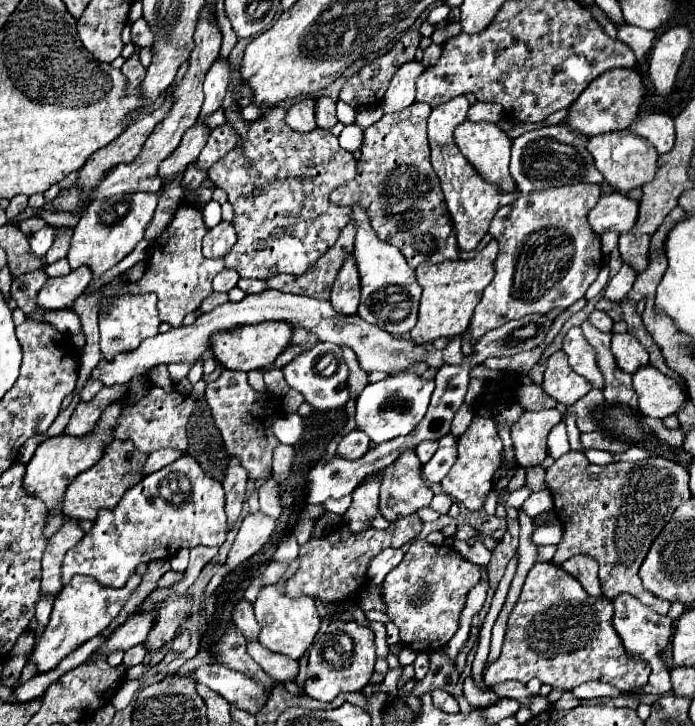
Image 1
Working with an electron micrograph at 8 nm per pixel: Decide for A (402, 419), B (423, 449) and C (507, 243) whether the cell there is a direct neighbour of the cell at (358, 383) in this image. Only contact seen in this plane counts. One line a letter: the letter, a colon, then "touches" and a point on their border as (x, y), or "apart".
A: touches (361, 391)
B: apart
C: apart

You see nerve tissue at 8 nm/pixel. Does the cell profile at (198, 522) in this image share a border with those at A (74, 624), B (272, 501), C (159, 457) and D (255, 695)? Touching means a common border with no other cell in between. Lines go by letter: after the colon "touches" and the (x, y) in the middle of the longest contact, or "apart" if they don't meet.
A: touches (98, 580)
B: apart
C: touches (164, 466)
D: apart

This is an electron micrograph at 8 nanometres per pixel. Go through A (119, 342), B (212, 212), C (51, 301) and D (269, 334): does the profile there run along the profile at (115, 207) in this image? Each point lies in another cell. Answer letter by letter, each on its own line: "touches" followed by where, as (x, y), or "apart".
A: apart
B: apart
C: touches (86, 265)
D: apart

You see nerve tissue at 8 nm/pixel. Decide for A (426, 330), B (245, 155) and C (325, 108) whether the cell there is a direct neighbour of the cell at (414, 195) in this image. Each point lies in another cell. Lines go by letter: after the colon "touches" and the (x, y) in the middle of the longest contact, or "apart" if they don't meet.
A: touches (435, 263)
B: touches (340, 186)
C: apart

